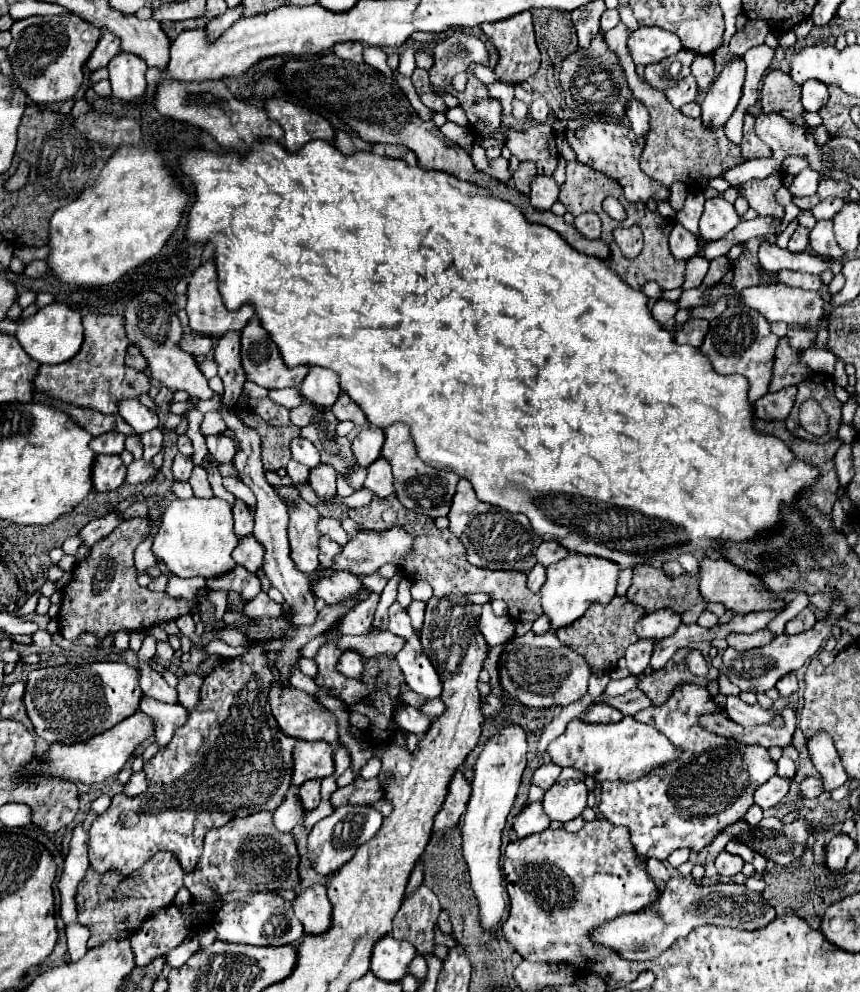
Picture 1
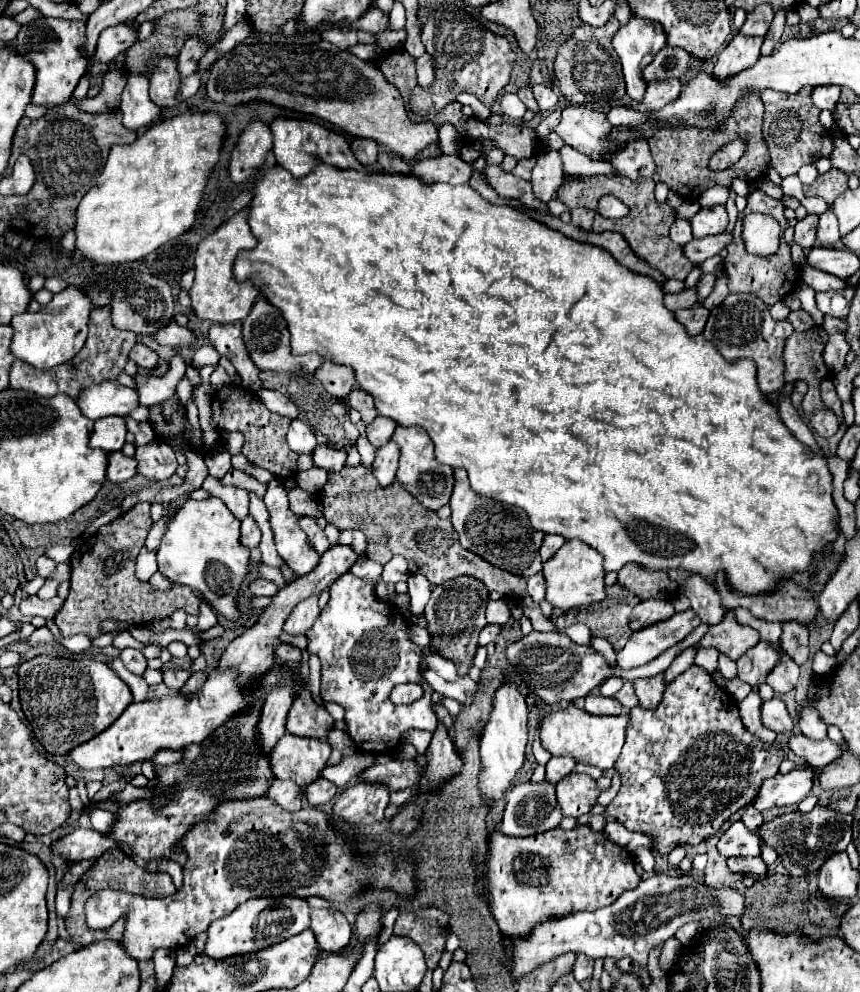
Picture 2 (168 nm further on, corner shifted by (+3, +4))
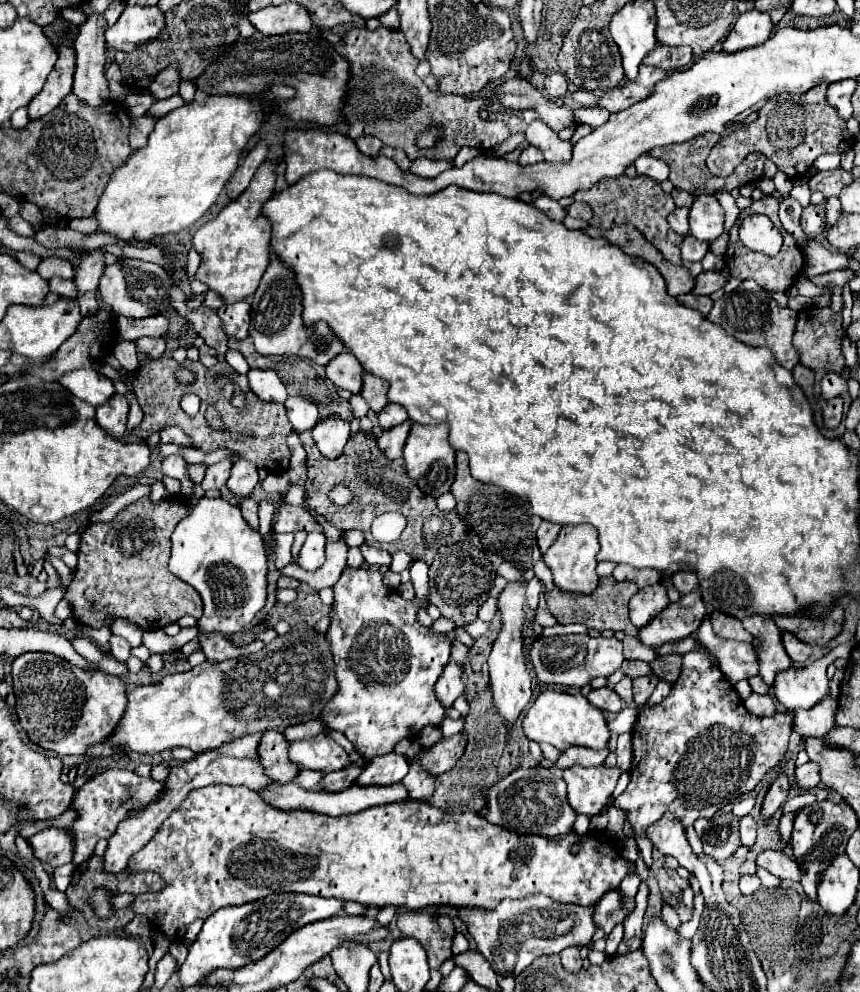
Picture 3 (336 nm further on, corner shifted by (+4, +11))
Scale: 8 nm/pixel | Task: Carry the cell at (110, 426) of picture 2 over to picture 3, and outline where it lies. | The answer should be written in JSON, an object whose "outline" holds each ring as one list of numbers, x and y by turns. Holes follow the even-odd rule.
{"outline":[[116,393,114,399,110,399,110,403,104,403,102,407,96,409,98,425,118,439,124,439,126,419,128,419,128,401,124,395]]}

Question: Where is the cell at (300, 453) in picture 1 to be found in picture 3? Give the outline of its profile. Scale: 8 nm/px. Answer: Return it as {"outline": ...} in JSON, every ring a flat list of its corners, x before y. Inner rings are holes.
{"outline":[[288,397,284,405,286,405,288,417,292,421,292,427,300,433,306,431,306,429,312,429,316,425,316,421,320,419,318,407,314,407,314,403,310,403,310,399]]}

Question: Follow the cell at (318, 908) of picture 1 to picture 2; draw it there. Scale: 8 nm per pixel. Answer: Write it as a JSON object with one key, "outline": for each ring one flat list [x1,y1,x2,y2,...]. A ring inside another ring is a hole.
{"outline":[[311,908,311,932,325,952,343,950,353,934,345,914,331,908]]}

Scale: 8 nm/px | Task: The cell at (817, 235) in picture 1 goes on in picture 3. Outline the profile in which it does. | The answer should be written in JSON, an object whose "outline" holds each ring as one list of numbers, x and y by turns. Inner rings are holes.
{"outline":[[830,197,826,200,826,222,834,225,842,214,842,207,838,197]]}

